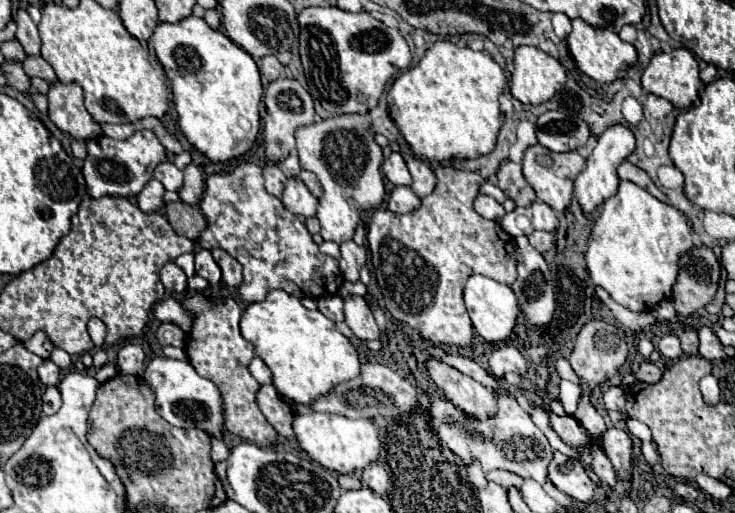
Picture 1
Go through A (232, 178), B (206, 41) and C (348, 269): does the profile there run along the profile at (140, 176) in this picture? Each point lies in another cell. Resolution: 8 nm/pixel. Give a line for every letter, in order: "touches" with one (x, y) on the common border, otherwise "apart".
A: apart
B: apart
C: apart

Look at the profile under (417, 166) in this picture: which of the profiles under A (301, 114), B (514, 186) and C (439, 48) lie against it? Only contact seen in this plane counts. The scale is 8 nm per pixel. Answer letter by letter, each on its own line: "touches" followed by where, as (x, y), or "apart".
A: apart
B: apart
C: touches (423, 160)

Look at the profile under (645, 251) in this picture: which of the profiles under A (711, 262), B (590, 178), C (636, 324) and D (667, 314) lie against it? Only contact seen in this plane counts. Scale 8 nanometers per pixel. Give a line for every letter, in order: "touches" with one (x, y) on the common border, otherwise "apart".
A: touches (679, 271)
B: touches (610, 196)
C: touches (620, 303)
D: touches (659, 303)

